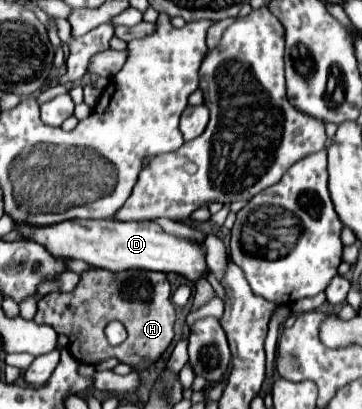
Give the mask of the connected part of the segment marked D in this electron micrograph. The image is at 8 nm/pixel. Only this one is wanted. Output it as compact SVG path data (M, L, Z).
M87 219L87 221L63 221L51 227L19 225L19 229L25 239L41 243L55 257L81 259L93 267L101 267L107 271L143 269L143 271L177 273L193 283L197 283L201 277L207 277L205 247L193 239L169 235L161 229L161 225L153 221L119 223L113 219Z

